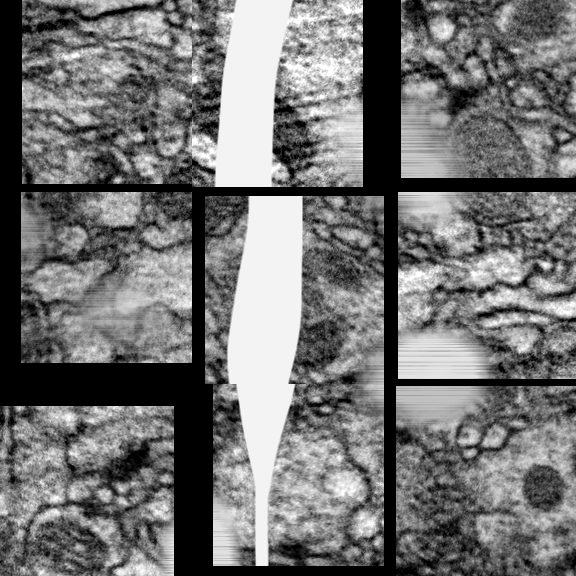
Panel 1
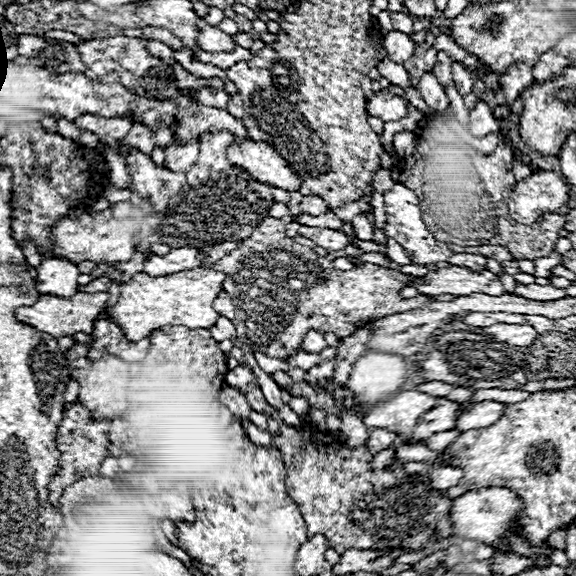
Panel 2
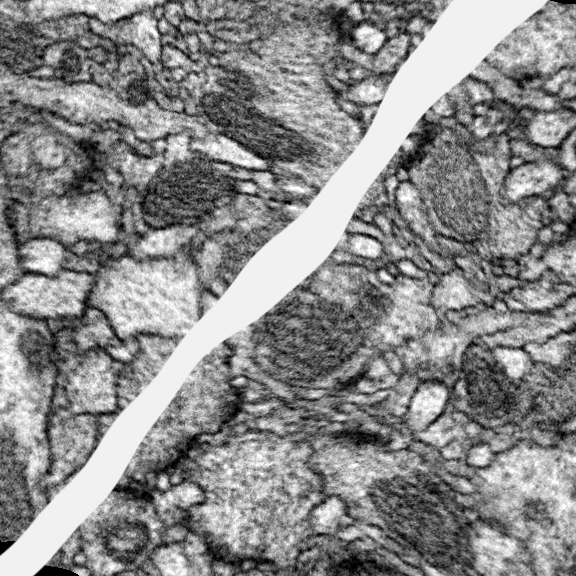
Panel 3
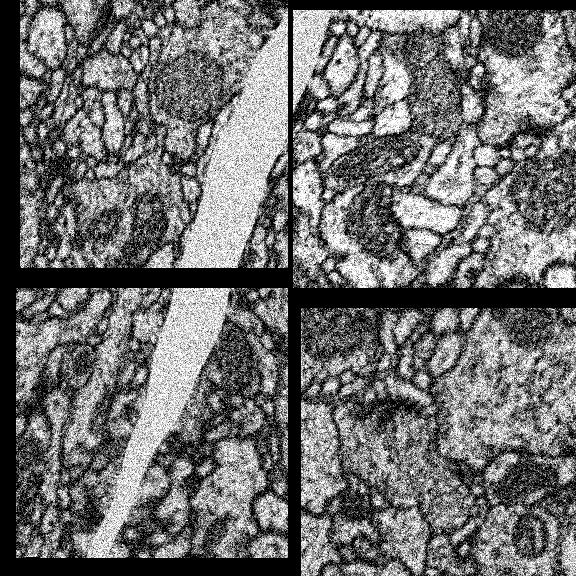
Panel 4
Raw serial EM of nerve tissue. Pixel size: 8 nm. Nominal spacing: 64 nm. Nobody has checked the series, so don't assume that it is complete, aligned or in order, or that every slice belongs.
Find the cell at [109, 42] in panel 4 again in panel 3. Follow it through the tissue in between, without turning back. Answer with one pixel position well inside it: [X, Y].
[479, 94]

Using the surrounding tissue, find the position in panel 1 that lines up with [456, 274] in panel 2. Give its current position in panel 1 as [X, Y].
[484, 262]

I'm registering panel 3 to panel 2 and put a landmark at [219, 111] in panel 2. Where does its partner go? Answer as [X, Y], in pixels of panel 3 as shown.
[179, 113]

